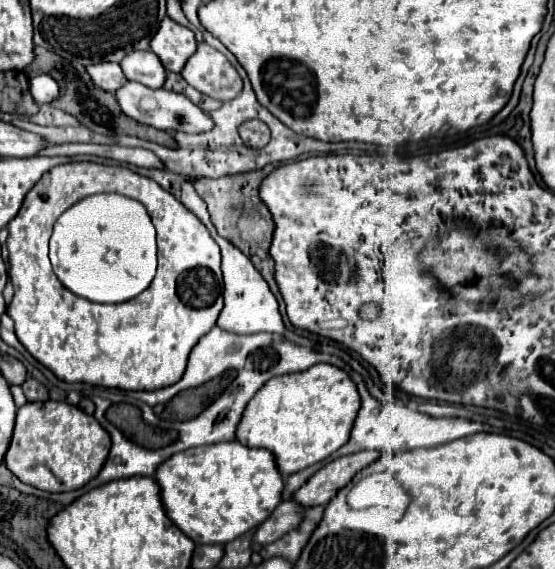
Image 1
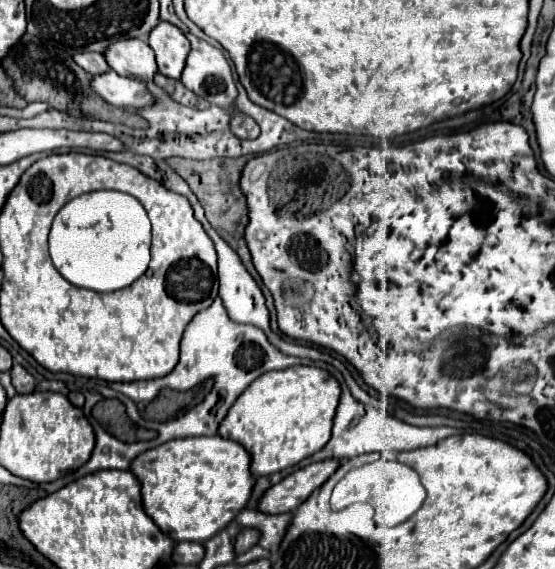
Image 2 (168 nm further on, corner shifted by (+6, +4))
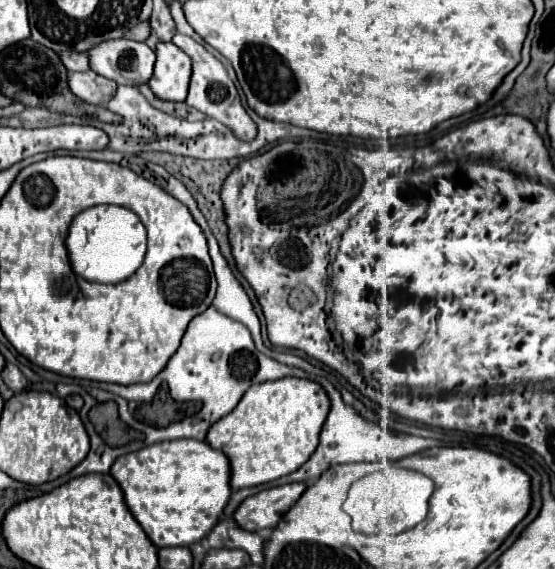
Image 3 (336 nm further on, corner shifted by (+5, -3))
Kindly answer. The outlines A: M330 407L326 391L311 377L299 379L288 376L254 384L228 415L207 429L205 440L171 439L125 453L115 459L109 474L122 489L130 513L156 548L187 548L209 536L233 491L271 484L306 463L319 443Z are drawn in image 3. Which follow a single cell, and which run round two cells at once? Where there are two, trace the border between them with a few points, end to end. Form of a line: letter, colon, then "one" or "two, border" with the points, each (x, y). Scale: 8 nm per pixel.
A: two, border (205, 440), (227, 459), (228, 481), (233, 490)

